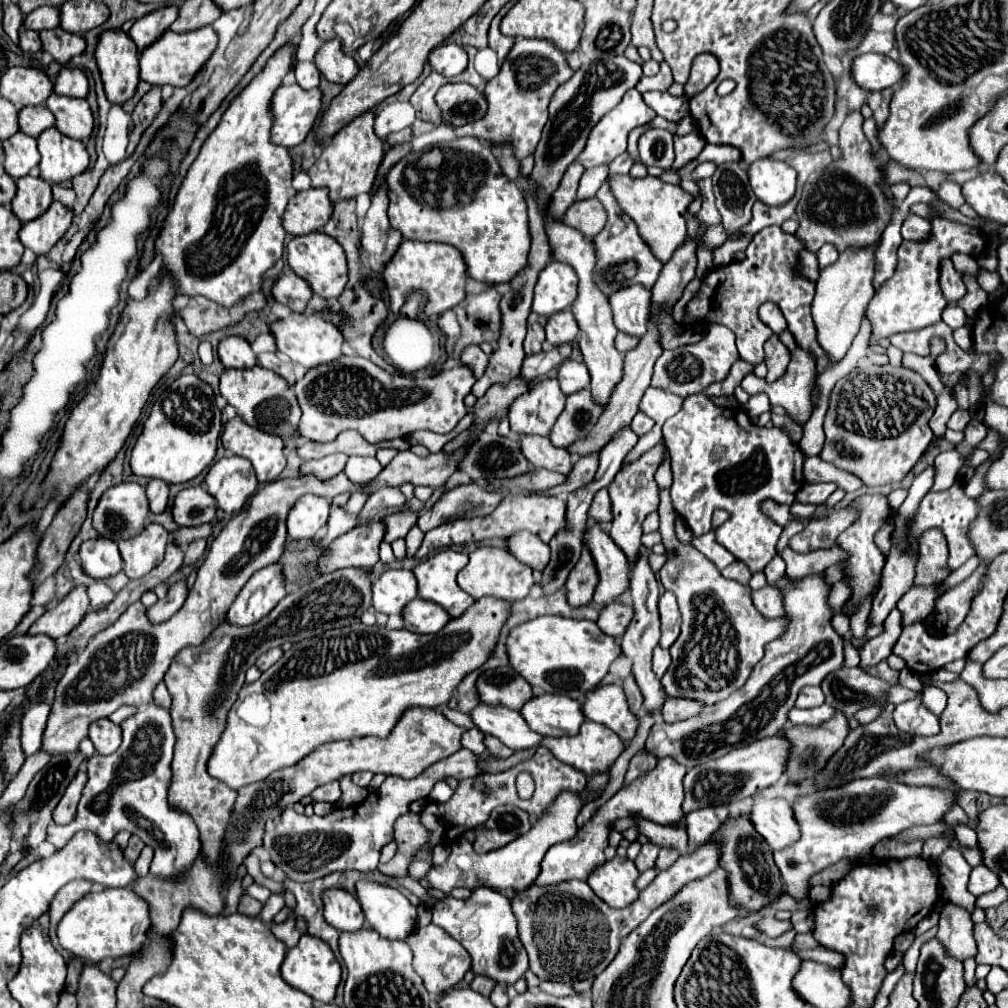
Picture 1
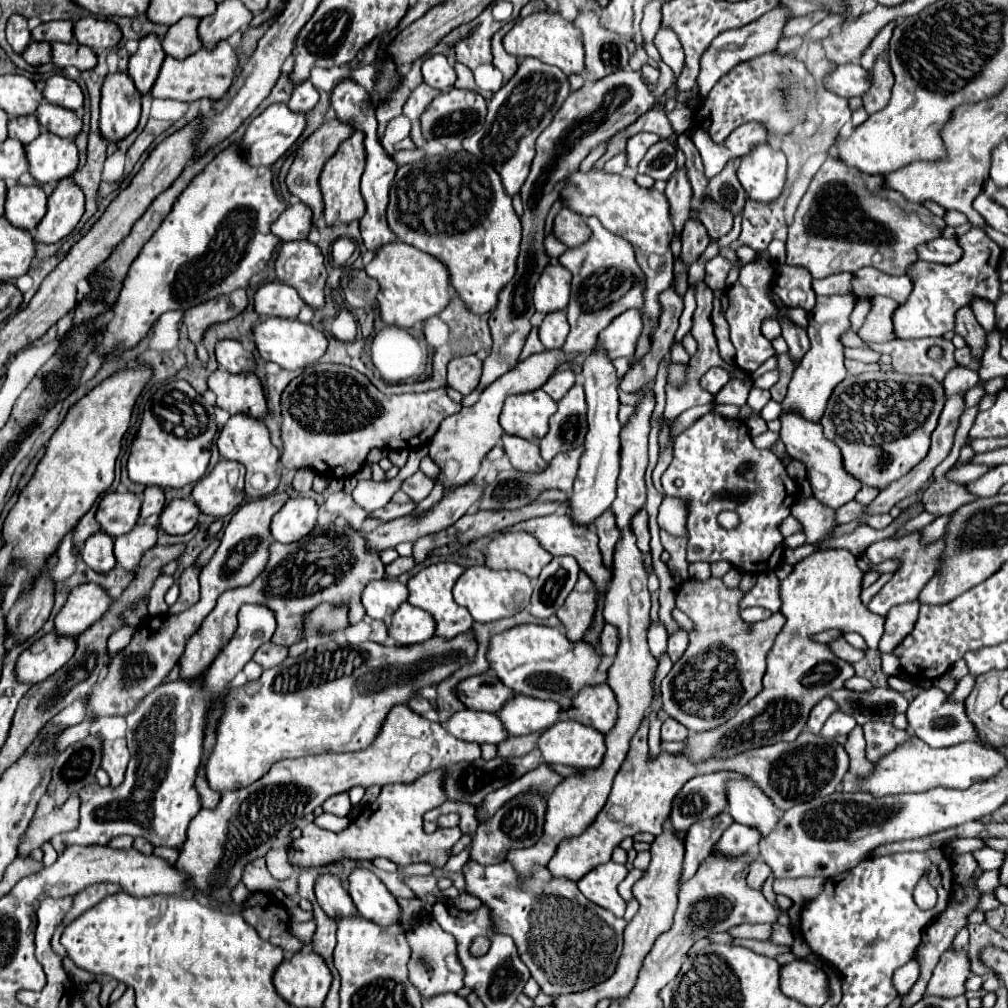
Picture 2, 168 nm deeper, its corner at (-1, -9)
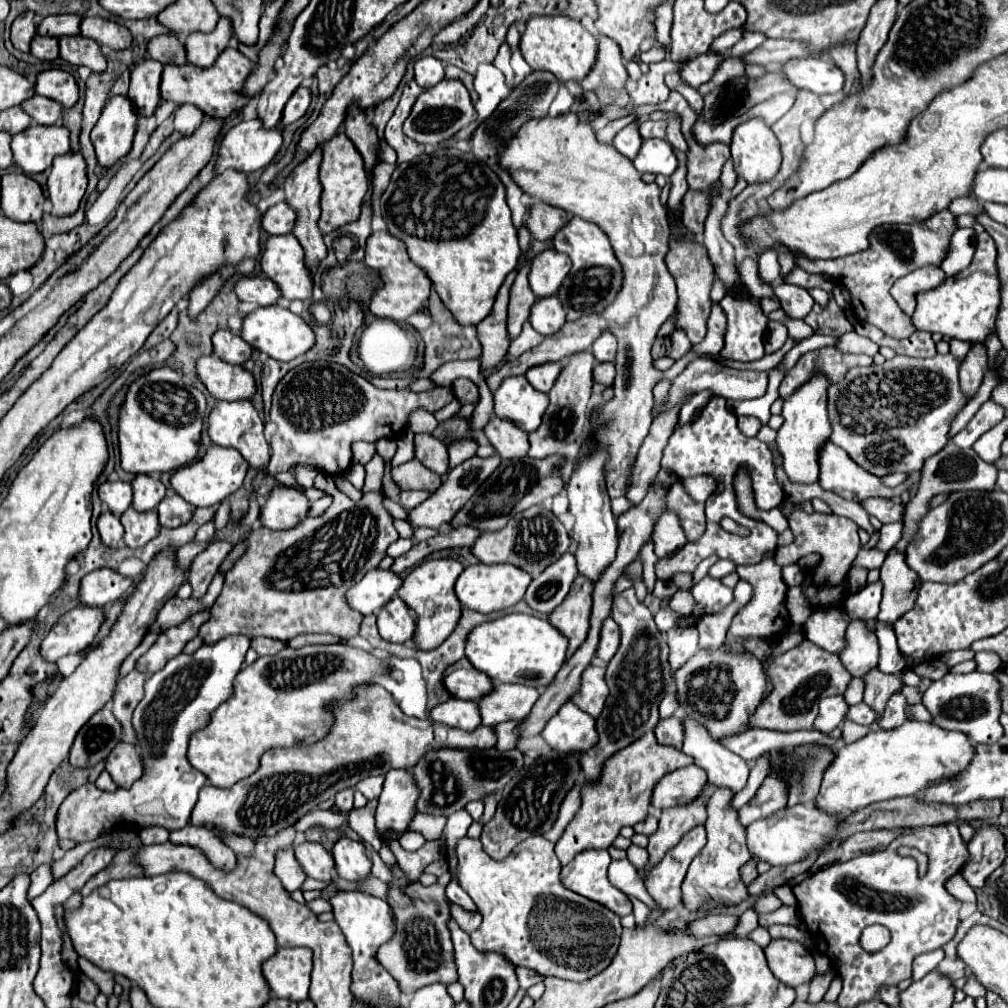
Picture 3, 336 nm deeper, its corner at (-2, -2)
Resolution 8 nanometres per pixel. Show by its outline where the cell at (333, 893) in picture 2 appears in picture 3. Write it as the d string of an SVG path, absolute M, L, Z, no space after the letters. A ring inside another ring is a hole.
M305 842L299 848L295 848L295 856L301 862L307 876L321 882L333 882L335 860L321 844Z

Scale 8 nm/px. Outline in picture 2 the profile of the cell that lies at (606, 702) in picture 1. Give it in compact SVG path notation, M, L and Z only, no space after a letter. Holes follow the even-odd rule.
M602 683L588 685L586 689L582 689L582 693L574 697L572 707L568 709L568 717L598 729L600 733L608 733L614 727L616 711L618 705L614 691L606 683Z

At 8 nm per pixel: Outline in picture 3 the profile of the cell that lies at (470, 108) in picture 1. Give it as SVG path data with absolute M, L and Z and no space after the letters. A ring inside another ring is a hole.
M441 80L437 86L425 90L417 98L409 118L403 124L403 132L409 138L417 140L419 144L437 144L441 140L447 140L447 138L455 136L461 128L469 126L475 120L479 120L479 116L475 114L471 96L469 96L467 88L463 86L463 82L459 82L459 80Z

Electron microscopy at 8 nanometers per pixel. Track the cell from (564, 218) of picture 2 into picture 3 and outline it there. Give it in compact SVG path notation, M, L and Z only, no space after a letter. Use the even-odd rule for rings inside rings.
M535 200L533 206L531 206L531 214L527 218L527 226L529 226L535 240L547 242L563 226L567 226L569 220L571 220L571 216L565 210L559 210L555 206L547 206L545 202Z

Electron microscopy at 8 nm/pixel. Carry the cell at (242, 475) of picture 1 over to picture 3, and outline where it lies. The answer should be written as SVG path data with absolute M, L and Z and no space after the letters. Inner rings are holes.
M213 444L199 462L177 470L171 476L171 484L173 484L175 492L179 496L183 496L191 506L195 506L195 508L199 508L199 506L213 506L213 504L223 502L227 496L231 496L243 484L247 468L249 466L247 466L245 458L237 450L221 448L221 446Z

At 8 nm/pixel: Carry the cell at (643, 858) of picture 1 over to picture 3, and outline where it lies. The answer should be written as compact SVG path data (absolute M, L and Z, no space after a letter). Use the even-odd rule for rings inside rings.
M629 896L629 900L633 902L633 914L635 914L635 920L637 920L639 924L643 924L643 922L647 920L647 916L649 916L647 904L643 904L639 898L633 898L633 896Z

